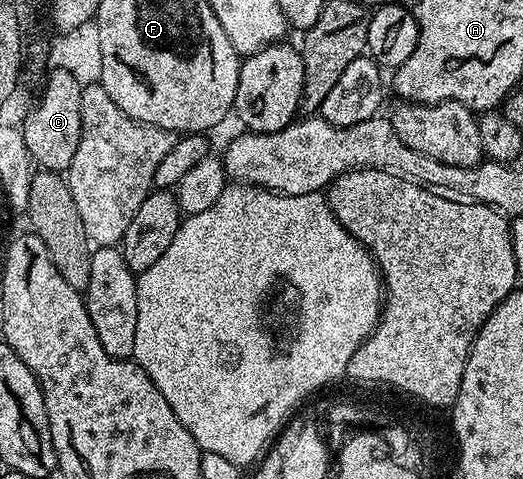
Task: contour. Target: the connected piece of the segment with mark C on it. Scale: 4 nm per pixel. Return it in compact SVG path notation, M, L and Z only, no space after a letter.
M56 66L51 72L43 82L39 103L26 111L21 129L25 136L25 148L29 148L36 167L66 172L69 164L73 164L77 144L81 144L81 92L84 85L63 67Z

